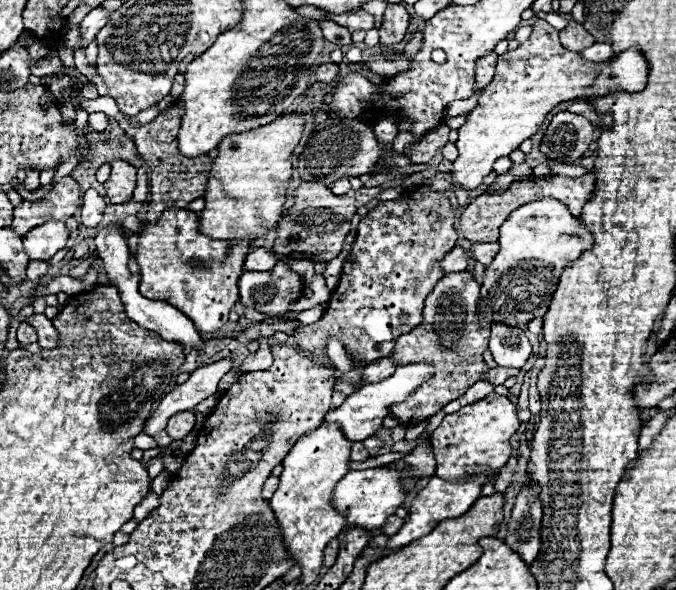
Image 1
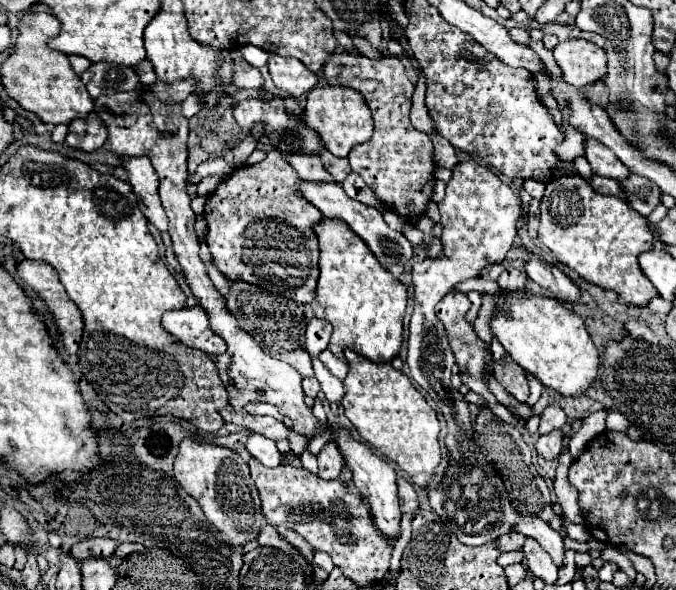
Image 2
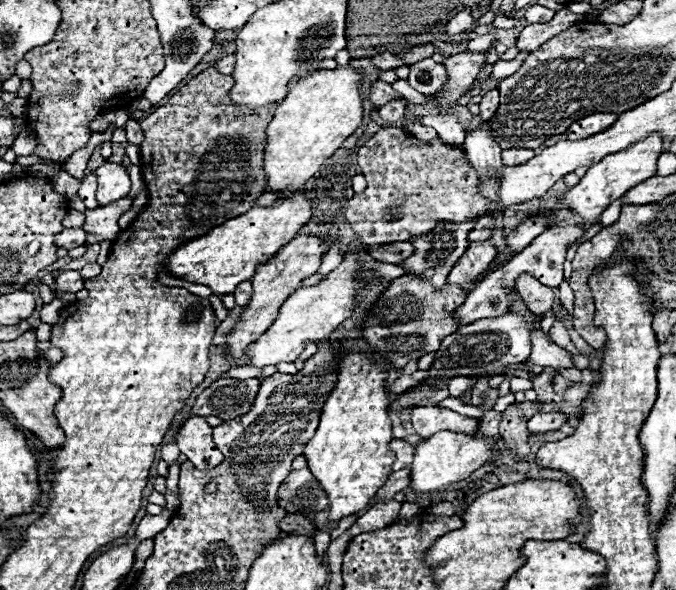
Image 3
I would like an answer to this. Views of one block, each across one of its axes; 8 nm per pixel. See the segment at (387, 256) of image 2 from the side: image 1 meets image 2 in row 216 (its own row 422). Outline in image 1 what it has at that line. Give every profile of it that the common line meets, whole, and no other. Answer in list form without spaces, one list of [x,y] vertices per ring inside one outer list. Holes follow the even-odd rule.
[[[426,362],[398,366],[396,372],[392,376],[388,376],[386,380],[376,382],[376,384],[366,384],[366,386],[358,388],[354,394],[350,394],[340,408],[326,414],[324,422],[338,424],[346,438],[350,438],[354,442],[362,442],[362,440],[374,436],[382,428],[382,420],[386,418],[390,406],[404,402],[410,396],[410,392],[416,392],[416,388],[420,388],[428,378],[432,378],[432,374],[434,374],[434,366],[430,366]]]

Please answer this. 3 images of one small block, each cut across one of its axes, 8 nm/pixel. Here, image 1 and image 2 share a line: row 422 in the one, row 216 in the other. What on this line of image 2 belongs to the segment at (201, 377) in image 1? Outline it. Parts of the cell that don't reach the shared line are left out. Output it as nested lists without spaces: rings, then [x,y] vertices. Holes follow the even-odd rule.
[[[146,156],[124,158],[122,168],[128,174],[128,182],[130,182],[134,194],[138,196],[138,206],[140,206],[142,214],[160,232],[168,230],[168,218],[166,218],[166,212],[164,212],[164,208],[160,204],[160,196],[158,196],[158,176],[156,176],[150,160],[146,160]]]

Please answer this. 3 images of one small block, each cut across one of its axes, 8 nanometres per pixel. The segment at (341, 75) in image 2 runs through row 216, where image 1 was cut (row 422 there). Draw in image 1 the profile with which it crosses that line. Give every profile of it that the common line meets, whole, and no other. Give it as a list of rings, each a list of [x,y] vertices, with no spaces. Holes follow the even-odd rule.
[[[468,270],[450,272],[436,284],[434,292],[426,300],[422,326],[398,338],[396,350],[392,352],[392,356],[398,360],[398,366],[424,360],[436,368],[436,374],[420,390],[408,396],[402,404],[390,408],[390,412],[396,414],[404,426],[412,426],[416,422],[428,420],[446,404],[464,396],[466,390],[482,376],[486,376],[494,386],[504,384],[512,376],[518,376],[520,370],[504,368],[504,366],[488,370],[488,366],[484,364],[482,352],[488,348],[492,322],[480,316],[478,300],[480,300],[480,284],[474,280],[474,276]]]

